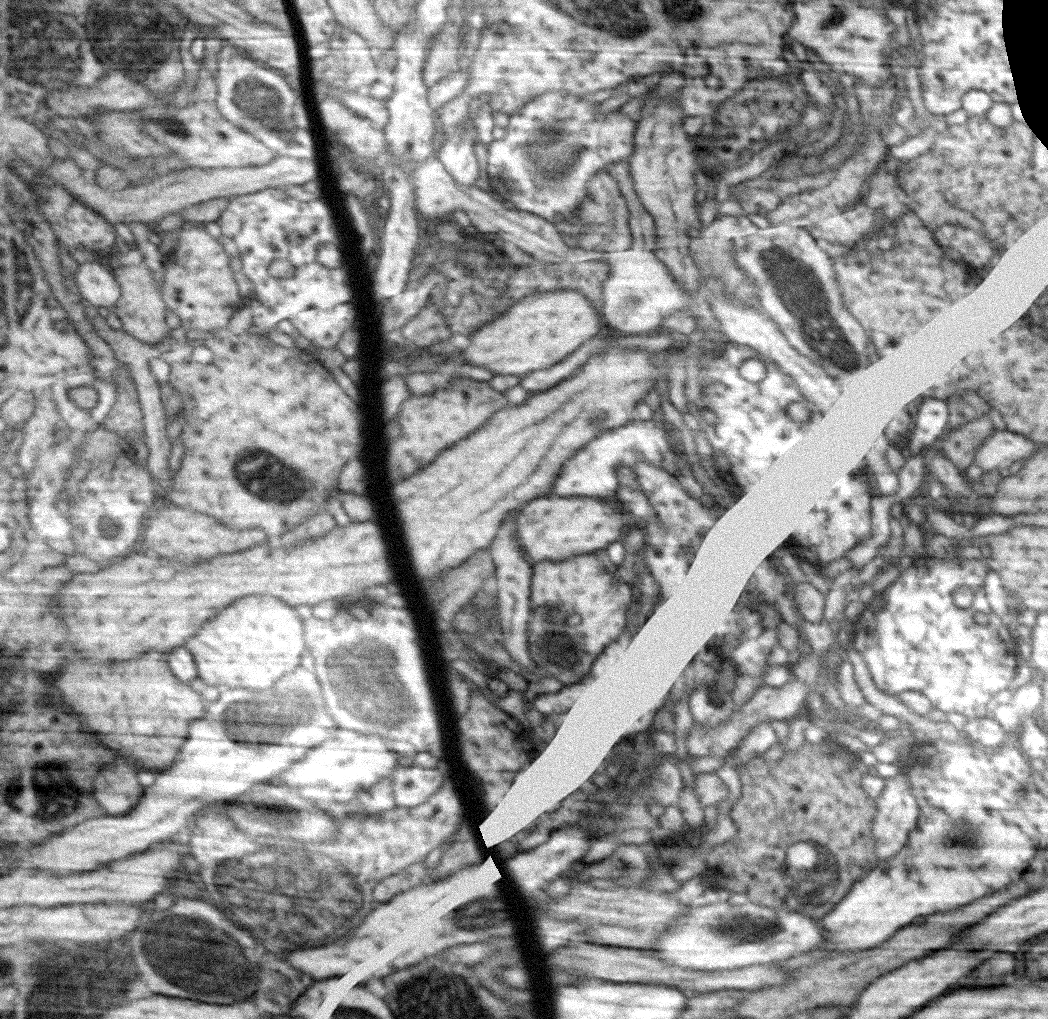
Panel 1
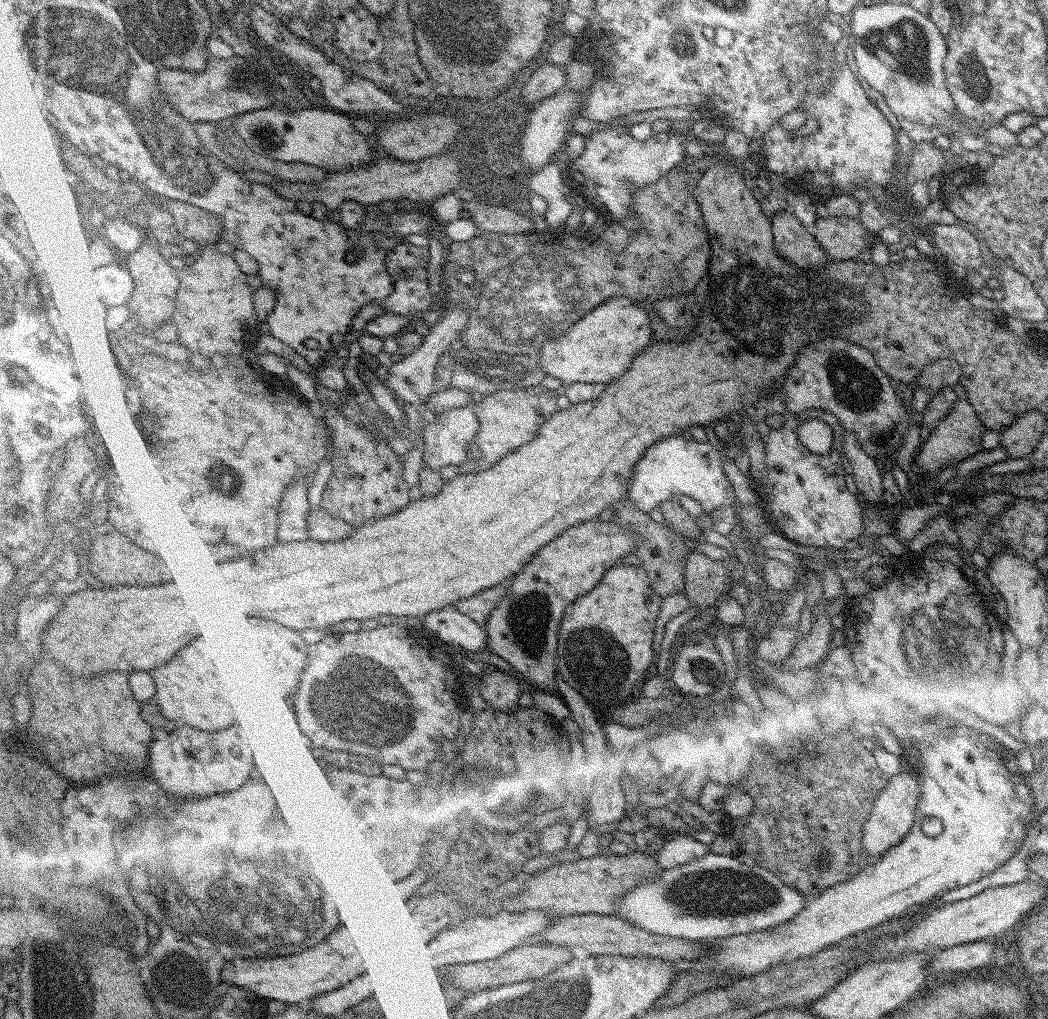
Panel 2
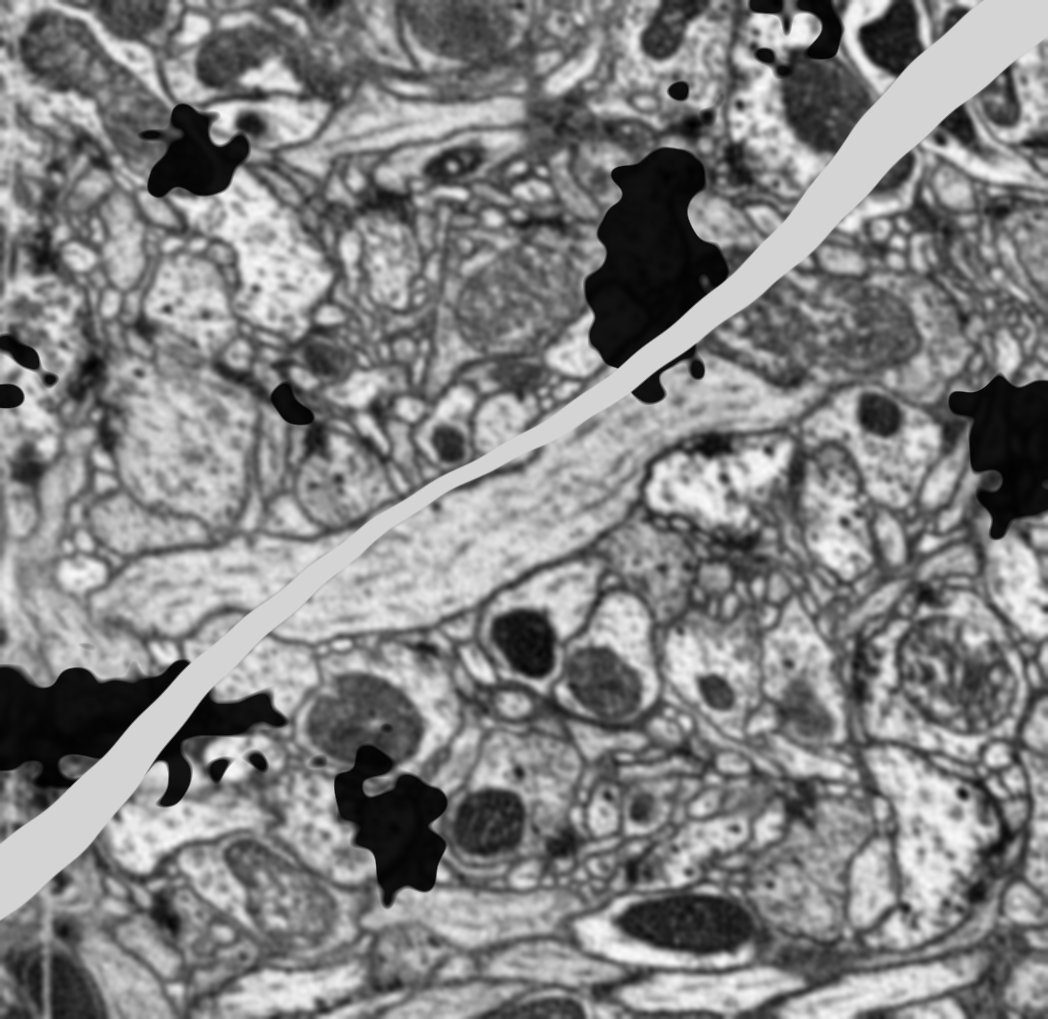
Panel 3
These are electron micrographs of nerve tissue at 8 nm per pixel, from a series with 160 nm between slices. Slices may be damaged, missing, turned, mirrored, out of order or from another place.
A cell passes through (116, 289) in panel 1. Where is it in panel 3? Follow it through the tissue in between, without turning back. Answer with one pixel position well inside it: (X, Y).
(79, 257)

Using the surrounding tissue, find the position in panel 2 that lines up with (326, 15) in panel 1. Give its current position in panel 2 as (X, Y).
(379, 28)

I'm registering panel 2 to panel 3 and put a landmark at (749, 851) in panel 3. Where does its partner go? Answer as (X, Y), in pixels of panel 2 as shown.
(756, 818)

